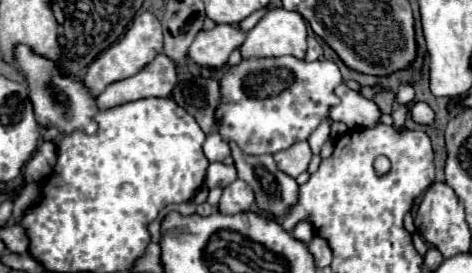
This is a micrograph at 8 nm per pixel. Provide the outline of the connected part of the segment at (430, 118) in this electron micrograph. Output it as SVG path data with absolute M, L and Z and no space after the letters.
M415 101L409 109L411 119L419 125L433 125L435 123L435 111L425 101Z

